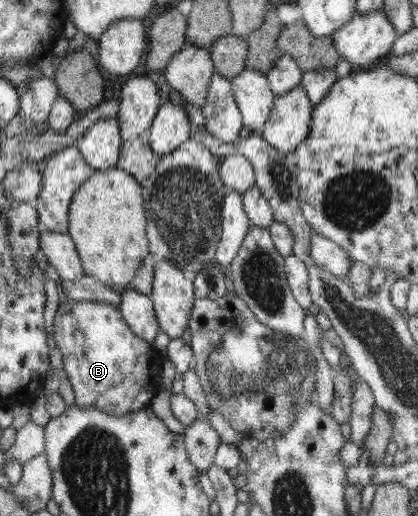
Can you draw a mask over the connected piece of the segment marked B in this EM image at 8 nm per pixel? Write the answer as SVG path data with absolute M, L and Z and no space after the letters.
M63 298L53 327L53 336L62 351L63 369L73 386L77 407L122 416L149 407L160 392L160 382L152 375L160 371L162 357L158 353L154 355L152 344L138 337L126 325L116 306L96 300Z

